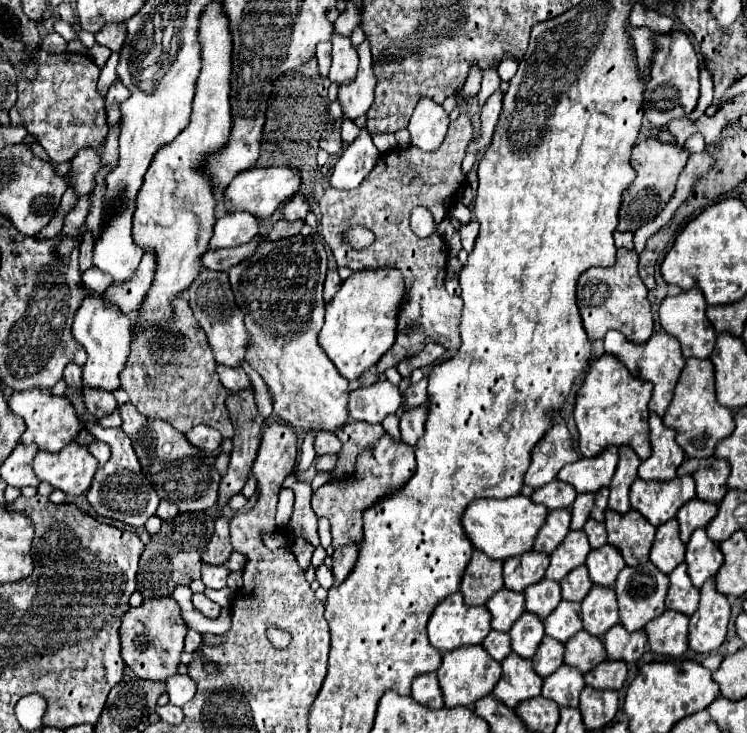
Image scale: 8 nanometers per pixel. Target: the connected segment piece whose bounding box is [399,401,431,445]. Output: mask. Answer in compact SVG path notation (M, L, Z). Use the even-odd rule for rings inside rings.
M421 403L415 409L409 409L401 415L401 439L409 445L415 445L417 439L423 435L425 431L425 421L427 421L427 413L429 413L429 405L431 403Z

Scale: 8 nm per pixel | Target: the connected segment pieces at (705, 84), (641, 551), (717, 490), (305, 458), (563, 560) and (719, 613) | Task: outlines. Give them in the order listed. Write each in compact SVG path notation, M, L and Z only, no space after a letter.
M703 61L701 63L701 97L699 97L699 103L697 103L695 111L689 117L693 121L699 119L705 113L705 109L711 105L711 101L713 101L713 75L711 75L711 71L707 69L707 65Z
M607 509L605 527L607 527L609 543L621 551L627 565L633 567L649 561L649 551L651 551L657 527L647 523L647 519L639 515L639 511L631 509L625 515L625 513L615 513Z
M707 457L707 459L685 459L677 475L693 475L697 483L697 497L703 501L719 503L723 495L727 493L727 475L729 475L729 465L723 459L717 457Z
M307 431L305 433L305 439L303 439L303 445L301 445L301 461L299 461L299 469L305 471L311 463L315 463L317 455L315 455L315 447L313 447L313 441L315 441L315 435L317 431Z
M569 531L563 543L551 553L551 563L547 567L545 577L561 581L569 571L585 563L589 551L591 545L587 535L583 531Z
M707 579L701 587L699 609L691 615L689 647L697 653L711 653L721 647L727 635L731 607L725 595L715 587L715 579Z

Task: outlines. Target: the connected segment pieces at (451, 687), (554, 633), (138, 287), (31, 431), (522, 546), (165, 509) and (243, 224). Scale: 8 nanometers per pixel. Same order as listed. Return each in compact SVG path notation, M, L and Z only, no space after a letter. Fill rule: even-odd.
M469 645L469 647L459 647L455 651L447 651L443 655L441 667L437 669L437 675L439 675L439 685L443 691L445 707L469 705L493 691L493 687L501 679L501 663L495 661L485 651L483 645Z
M561 601L557 609L545 619L545 633L561 643L565 643L581 629L581 603L577 601Z
M147 249L135 275L127 283L123 283L123 287L115 287L115 295L111 295L111 299L115 299L115 303L119 303L119 307L123 307L123 311L127 315L139 309L147 291L151 289L151 283L153 283L155 271L157 271L155 259L157 259L155 251Z
M33 387L27 391L19 391L13 393L9 397L9 407L15 415L23 417L27 429L21 437L23 443L37 443L39 449L47 449L47 451L61 451L67 443L71 443L77 433L81 431L81 421L79 415L75 413L71 401L65 395L51 395L47 391L43 391L41 387Z
M513 495L507 499L475 499L463 513L463 529L475 549L487 553L491 559L509 559L533 549L535 537L545 525L547 507L531 501L525 495Z
M161 499L159 507L157 507L157 517L159 517L159 519L171 521L177 513L179 513L179 509L175 507L175 503L171 503L171 501L167 501L167 499Z
M237 211L217 219L215 233L209 247L211 249L237 247L237 245L249 243L255 235L257 235L257 219L253 215Z

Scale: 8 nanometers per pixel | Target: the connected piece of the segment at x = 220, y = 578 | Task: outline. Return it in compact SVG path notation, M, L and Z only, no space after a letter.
M209 563L201 565L201 581L209 589L225 587L227 585L227 575L229 575L229 571L225 567L215 567L215 565L209 565Z

